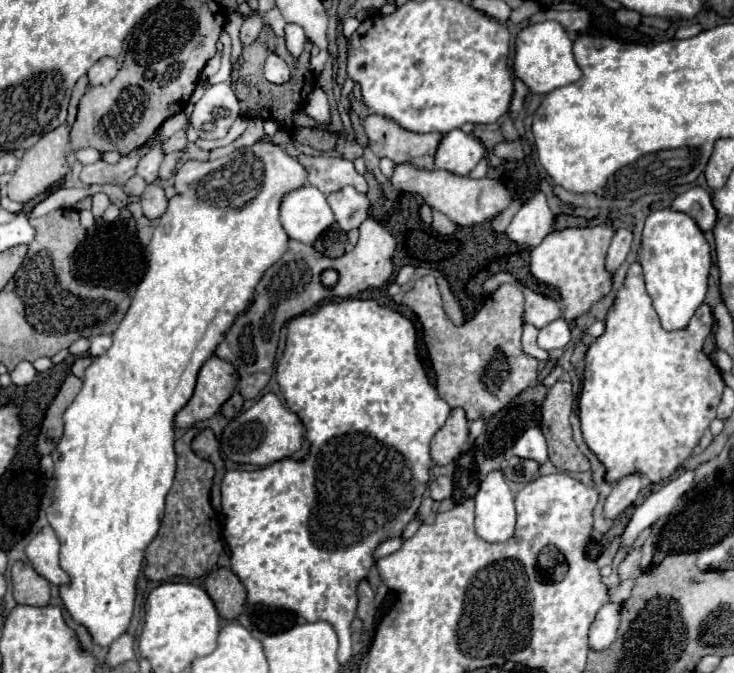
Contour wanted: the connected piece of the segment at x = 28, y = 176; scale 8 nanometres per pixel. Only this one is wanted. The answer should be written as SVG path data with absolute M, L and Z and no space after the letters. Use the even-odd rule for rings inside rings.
M63 124L51 132L47 132L45 136L41 136L41 140L29 148L23 158L19 160L19 168L15 170L11 182L9 182L9 198L13 202L19 202L19 204L27 204L29 200L33 200L35 196L43 194L47 188L51 188L55 182L63 180L63 176L67 174L69 166L67 166L67 160L65 160L65 148L69 144L69 126Z

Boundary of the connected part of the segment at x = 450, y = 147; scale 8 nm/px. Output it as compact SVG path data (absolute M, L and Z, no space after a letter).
M451 130L443 134L437 154L435 170L449 170L459 176L467 176L475 164L485 154L485 148L479 140L465 134L463 130Z

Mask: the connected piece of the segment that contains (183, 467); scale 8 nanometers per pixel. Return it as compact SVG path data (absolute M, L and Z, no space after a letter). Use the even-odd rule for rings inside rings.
M189 428L177 442L175 442L175 454L177 454L177 474L171 492L167 494L167 508L165 518L161 522L161 530L157 538L149 544L145 550L147 566L143 570L145 578L153 582L165 582L167 578L183 576L183 578L201 578L205 576L215 564L223 550L223 542L219 538L219 530L213 528L211 518L215 516L215 510L209 504L209 490L211 480L215 474L215 468L209 460L203 460L193 454L191 440L195 438L199 430Z

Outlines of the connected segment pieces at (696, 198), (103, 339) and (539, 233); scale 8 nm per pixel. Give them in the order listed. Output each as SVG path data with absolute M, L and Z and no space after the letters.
M693 186L693 188L689 188L687 192L679 194L679 196L673 200L671 208L679 210L679 212L683 212L683 214L687 214L687 216L691 216L691 218L699 224L699 228L701 228L703 232L705 232L705 230L711 230L713 224L715 224L715 220L717 220L717 210L713 208L711 196L709 196L709 192L703 190L701 186Z
M101 334L101 336L91 336L89 342L91 342L89 354L91 354L93 358L97 358L97 356L101 356L103 352L109 350L109 346L111 346L111 336L105 336L105 334Z
M537 192L529 202L523 204L523 208L513 216L511 224L505 230L505 236L515 244L525 246L539 246L541 240L549 234L551 226L555 224L551 210L547 206L545 194Z

